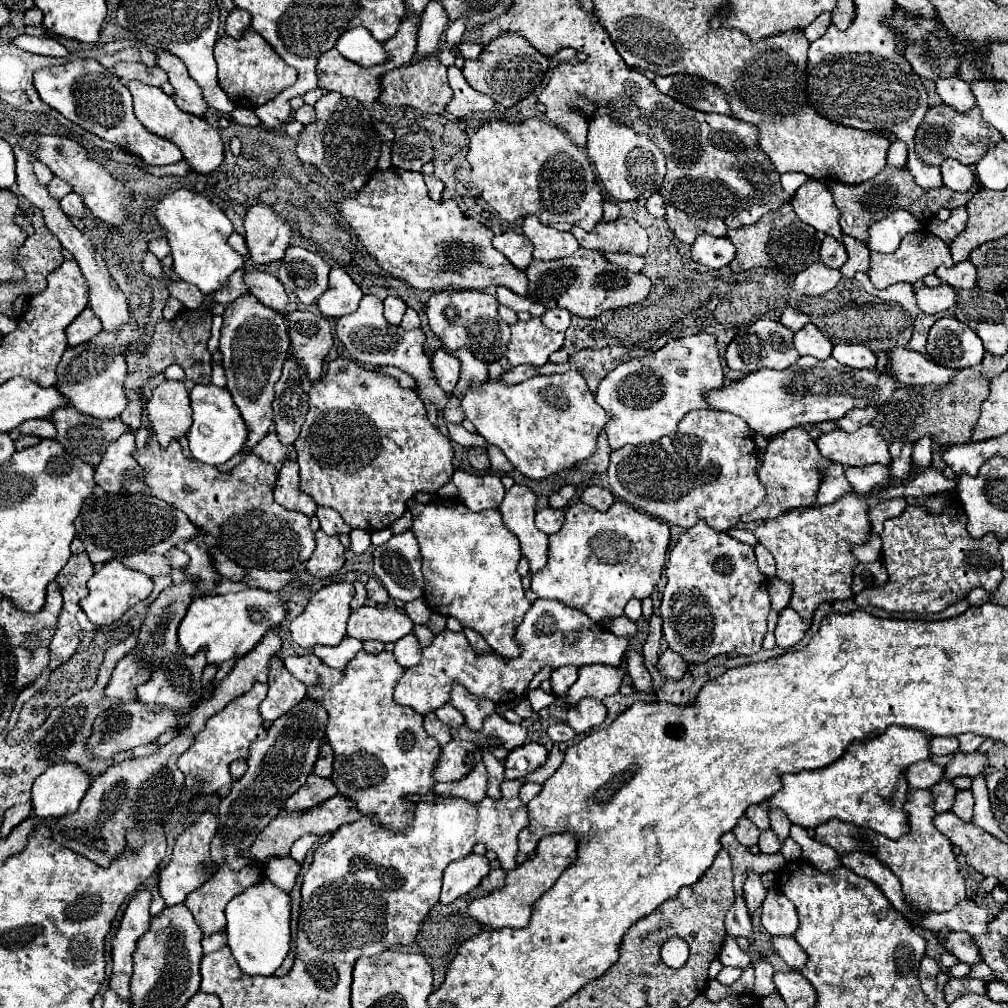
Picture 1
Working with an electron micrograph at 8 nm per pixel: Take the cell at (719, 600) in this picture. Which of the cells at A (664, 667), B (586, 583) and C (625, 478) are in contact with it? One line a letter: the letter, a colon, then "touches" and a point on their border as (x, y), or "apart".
A: touches (679, 654)
B: touches (666, 562)
C: touches (707, 526)

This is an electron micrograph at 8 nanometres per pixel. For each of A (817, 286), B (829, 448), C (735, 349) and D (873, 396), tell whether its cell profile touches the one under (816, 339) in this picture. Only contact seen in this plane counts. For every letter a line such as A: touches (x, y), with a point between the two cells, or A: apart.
A: apart
B: apart
C: touches (795, 345)
D: touches (815, 357)

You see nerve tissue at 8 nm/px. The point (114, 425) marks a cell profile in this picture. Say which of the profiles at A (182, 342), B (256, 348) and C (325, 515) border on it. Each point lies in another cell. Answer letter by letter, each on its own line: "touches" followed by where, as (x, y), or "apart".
A: touches (125, 424)
B: apart
C: apart

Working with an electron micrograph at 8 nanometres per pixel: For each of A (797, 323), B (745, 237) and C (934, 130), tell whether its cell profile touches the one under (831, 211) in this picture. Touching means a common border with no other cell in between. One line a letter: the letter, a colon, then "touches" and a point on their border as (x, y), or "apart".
A: apart
B: touches (800, 218)
C: apart

